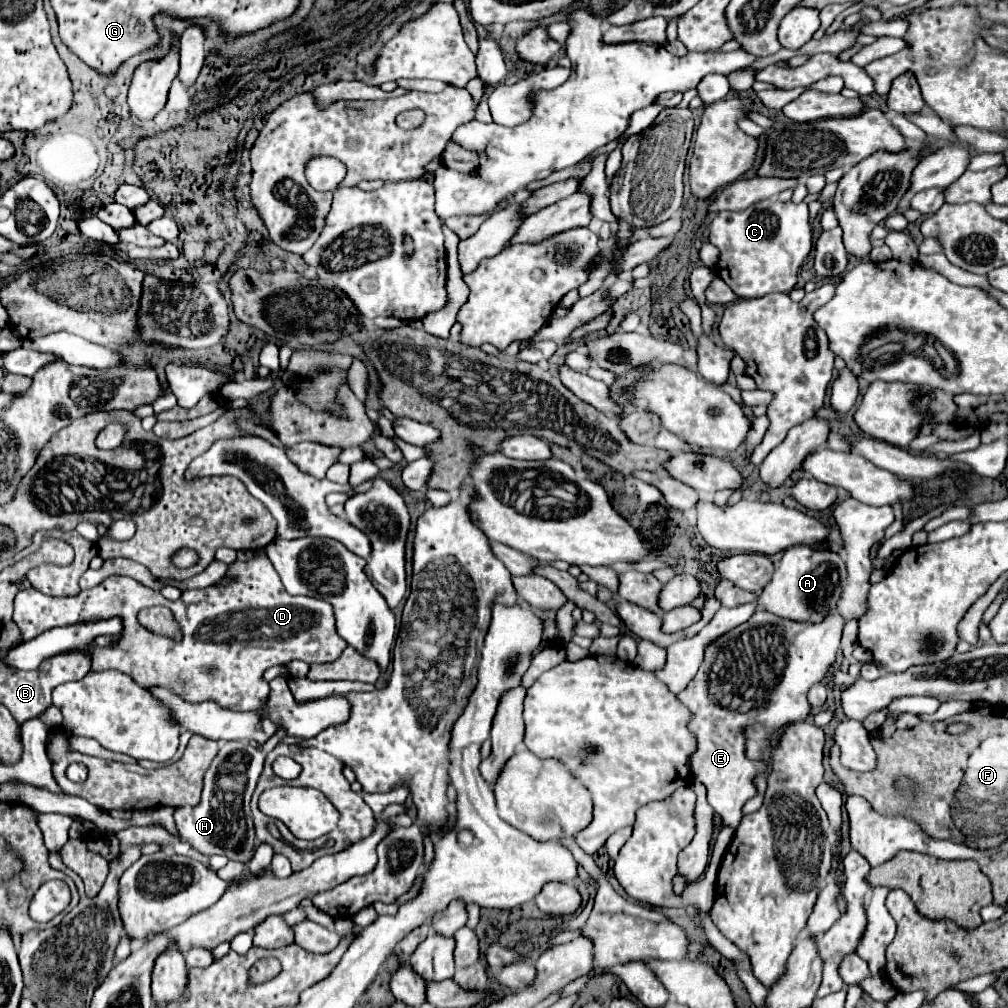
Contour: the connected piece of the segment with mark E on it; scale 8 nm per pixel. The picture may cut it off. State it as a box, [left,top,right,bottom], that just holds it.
[677,610,845,832]

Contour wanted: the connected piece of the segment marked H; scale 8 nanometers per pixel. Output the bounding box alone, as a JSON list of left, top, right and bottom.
[174,736,279,862]

